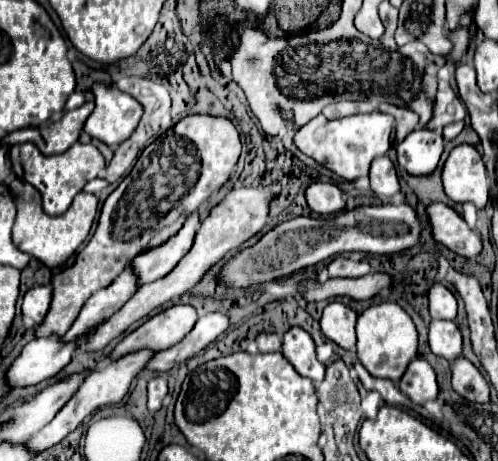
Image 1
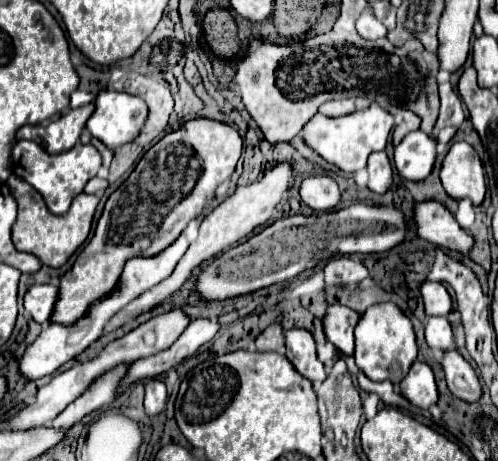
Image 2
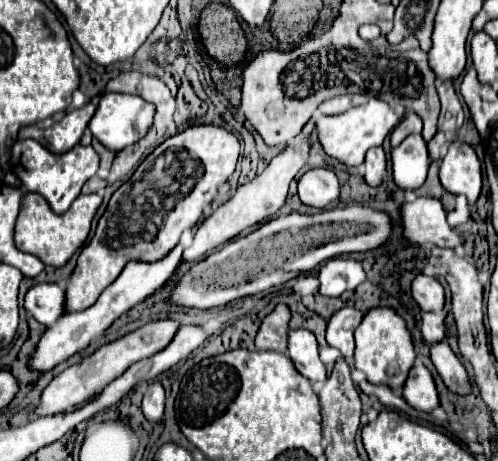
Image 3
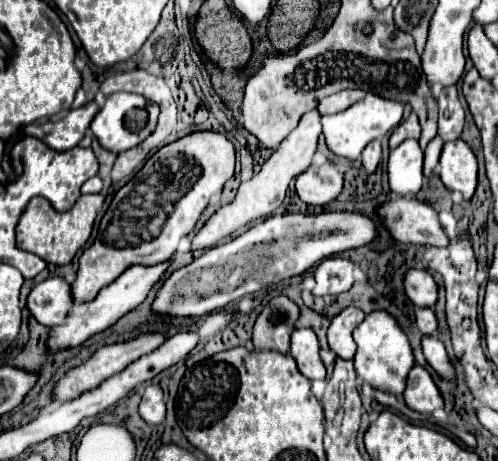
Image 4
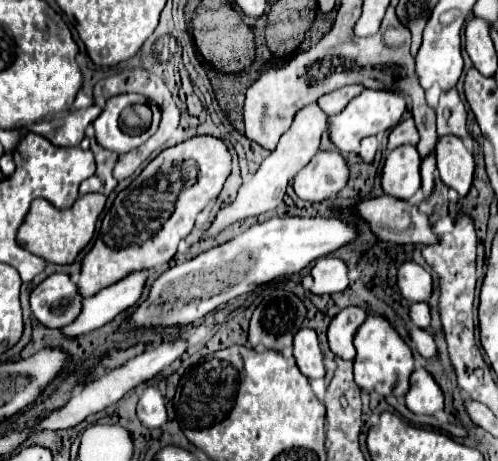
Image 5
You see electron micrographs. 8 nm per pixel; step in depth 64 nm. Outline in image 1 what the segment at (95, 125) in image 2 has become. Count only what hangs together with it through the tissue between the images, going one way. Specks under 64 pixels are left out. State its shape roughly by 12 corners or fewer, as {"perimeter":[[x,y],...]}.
{"perimeter":[[94,84],[84,132],[110,148],[136,130],[144,108],[114,86]]}

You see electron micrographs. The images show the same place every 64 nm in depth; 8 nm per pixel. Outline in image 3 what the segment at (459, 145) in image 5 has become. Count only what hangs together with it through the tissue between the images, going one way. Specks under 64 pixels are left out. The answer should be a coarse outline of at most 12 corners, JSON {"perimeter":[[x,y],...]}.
{"perimeter":[[452,142],[440,182],[470,204],[482,188],[480,160],[472,146]]}

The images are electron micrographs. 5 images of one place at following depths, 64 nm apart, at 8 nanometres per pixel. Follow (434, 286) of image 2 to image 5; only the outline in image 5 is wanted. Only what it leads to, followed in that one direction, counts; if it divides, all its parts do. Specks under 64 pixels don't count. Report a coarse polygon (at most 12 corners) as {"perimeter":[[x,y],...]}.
{"perimeter":[[414,260],[398,268],[398,288],[410,302],[426,302],[432,276]]}

